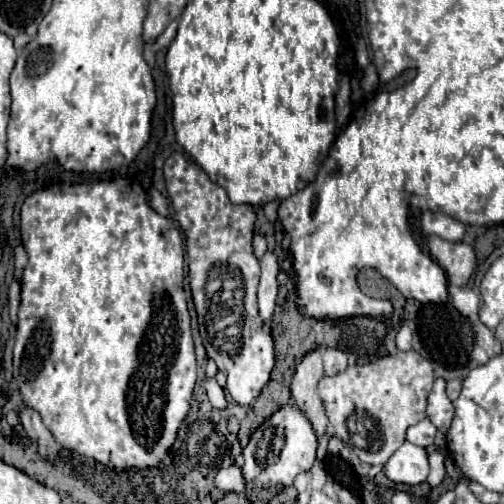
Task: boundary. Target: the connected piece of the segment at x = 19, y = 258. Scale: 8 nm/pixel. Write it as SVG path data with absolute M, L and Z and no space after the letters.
M19 244L19 246L15 248L15 252L13 252L13 266L15 266L15 270L13 270L13 280L15 280L15 282L21 280L21 272L23 272L25 264L27 264L27 252L25 252L25 246Z

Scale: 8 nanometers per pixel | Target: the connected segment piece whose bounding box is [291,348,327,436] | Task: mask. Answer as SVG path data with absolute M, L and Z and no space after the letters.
M315 348L301 360L301 364L297 366L297 372L293 376L293 382L291 382L291 396L297 404L297 408L301 408L309 416L317 436L321 436L327 428L325 406L317 392L317 384L323 376L325 376L325 372L323 372L321 350Z

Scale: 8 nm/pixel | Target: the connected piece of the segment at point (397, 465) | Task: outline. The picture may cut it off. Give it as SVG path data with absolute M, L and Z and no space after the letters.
M405 442L385 464L383 468L385 476L391 482L417 486L427 480L429 464L427 464L427 452L421 446L415 446L411 442Z

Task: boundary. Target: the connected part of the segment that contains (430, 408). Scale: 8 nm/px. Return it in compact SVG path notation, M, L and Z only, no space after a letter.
M437 378L435 386L429 394L429 404L427 404L427 416L441 432L447 432L451 426L451 420L453 420L453 404L445 394L445 386L447 386L447 382Z

